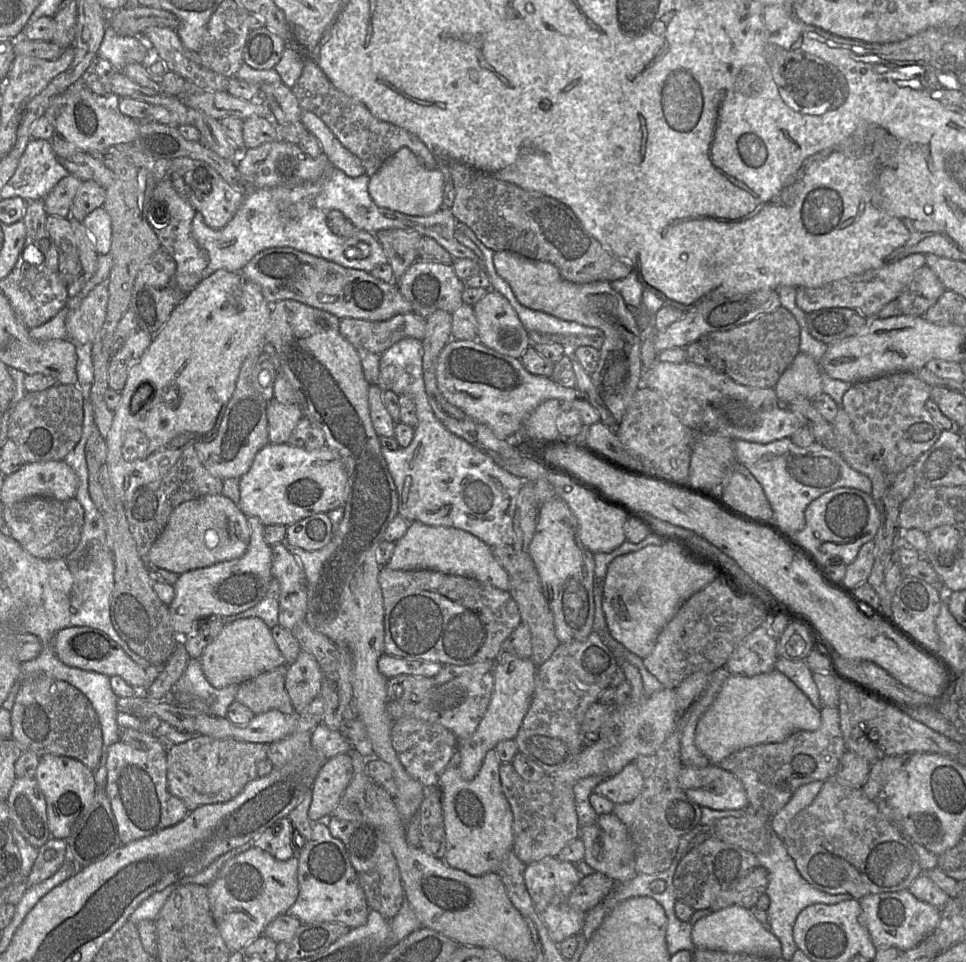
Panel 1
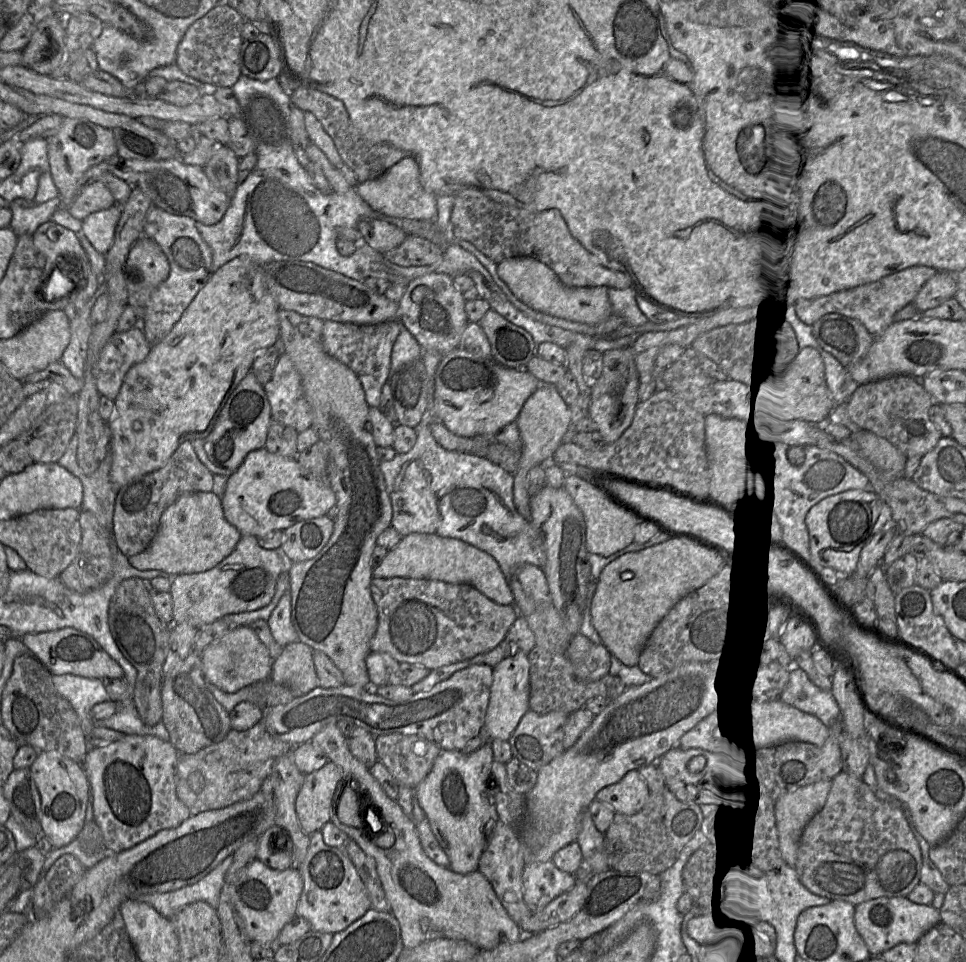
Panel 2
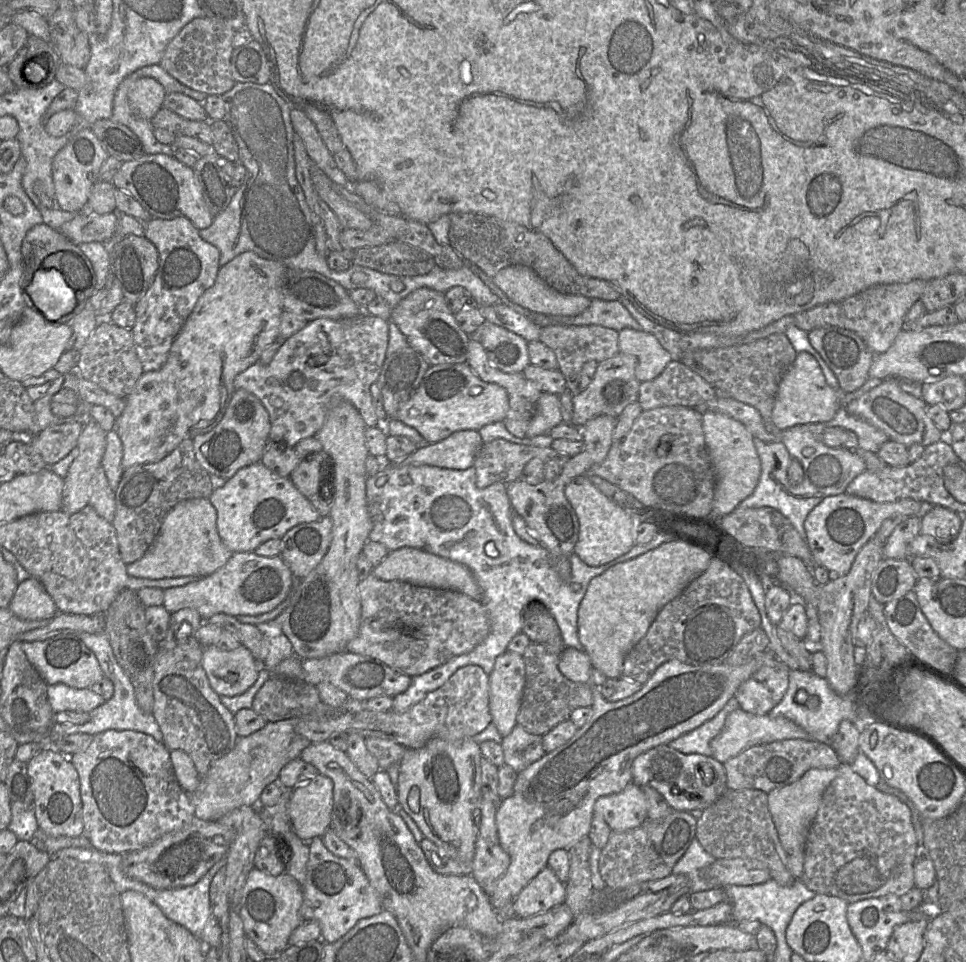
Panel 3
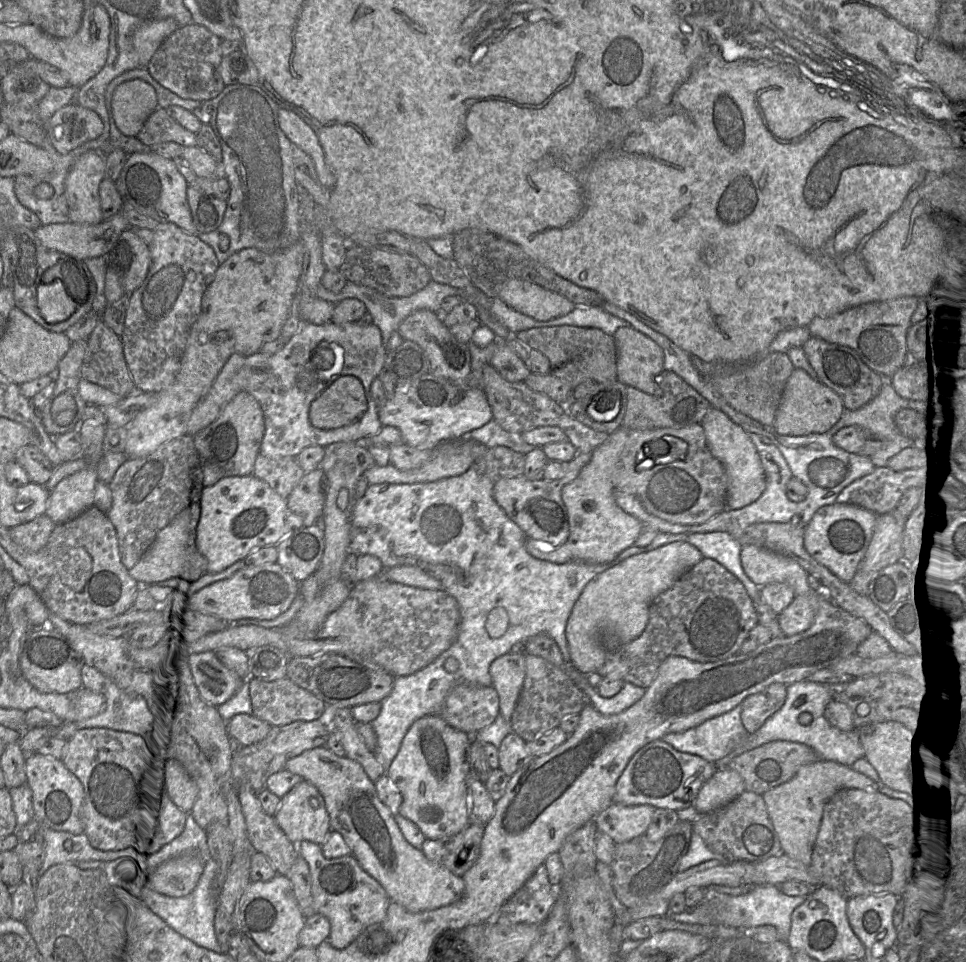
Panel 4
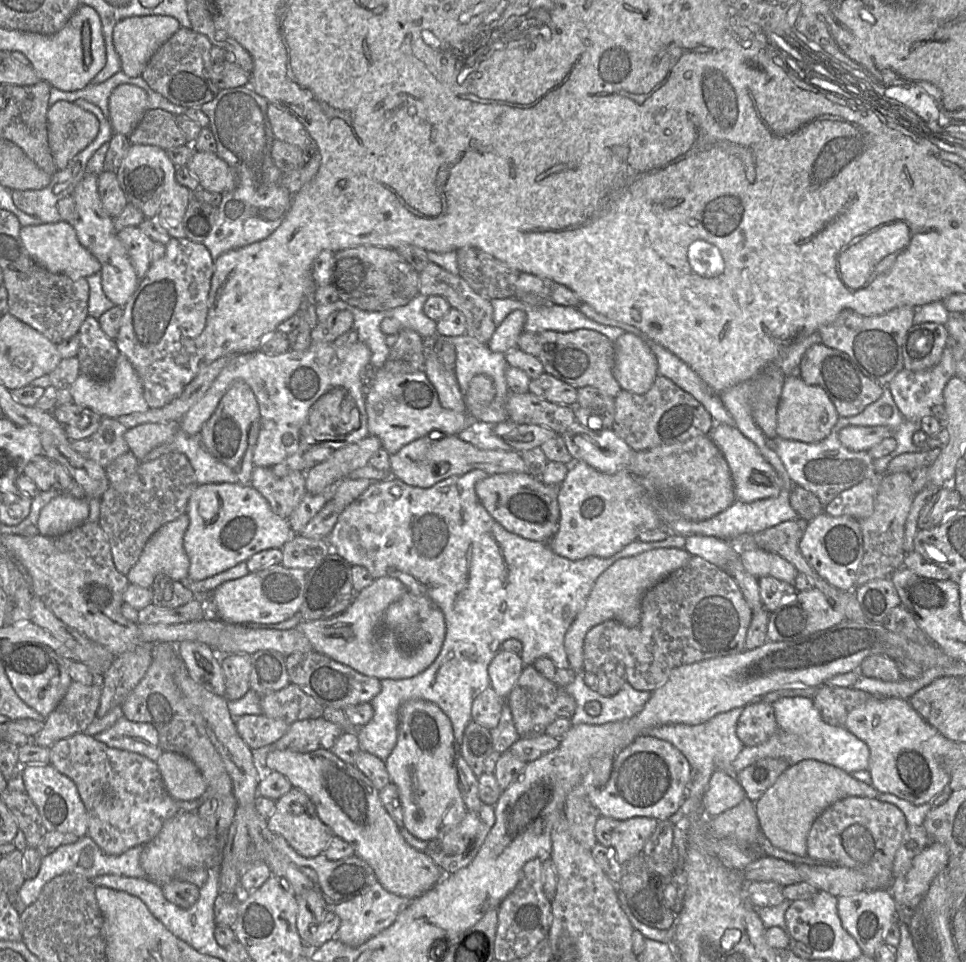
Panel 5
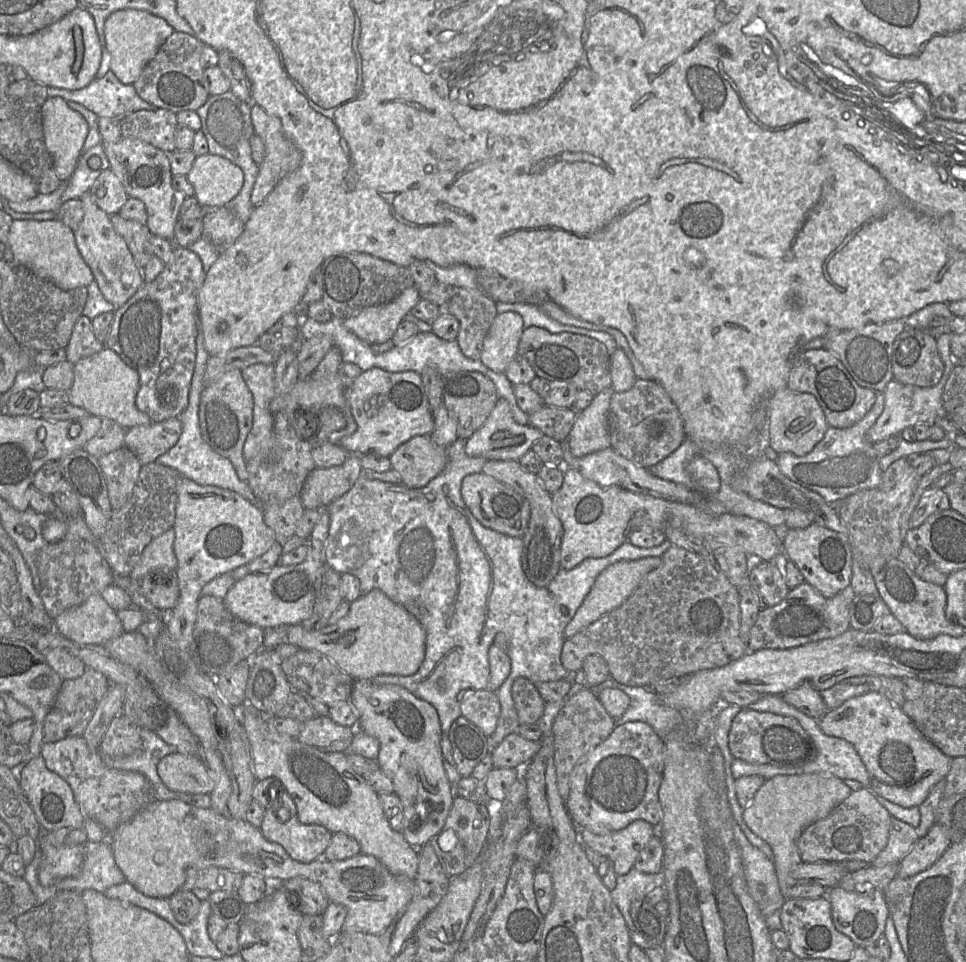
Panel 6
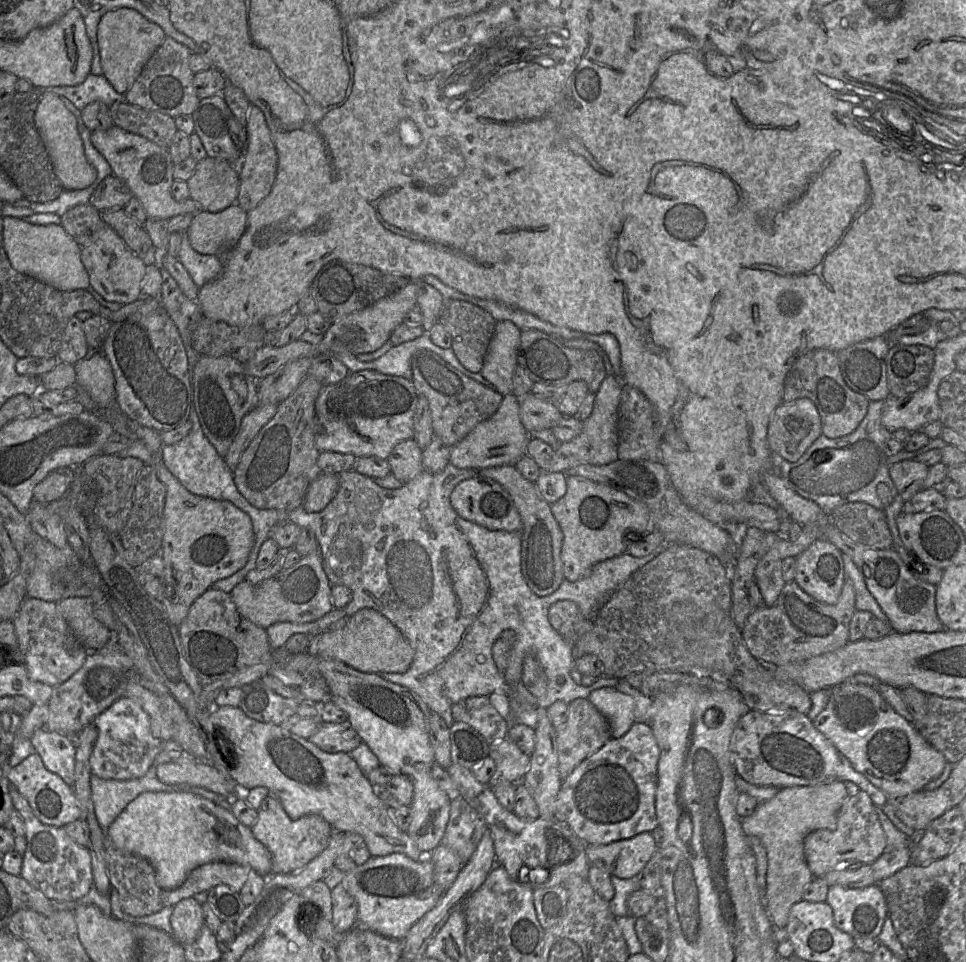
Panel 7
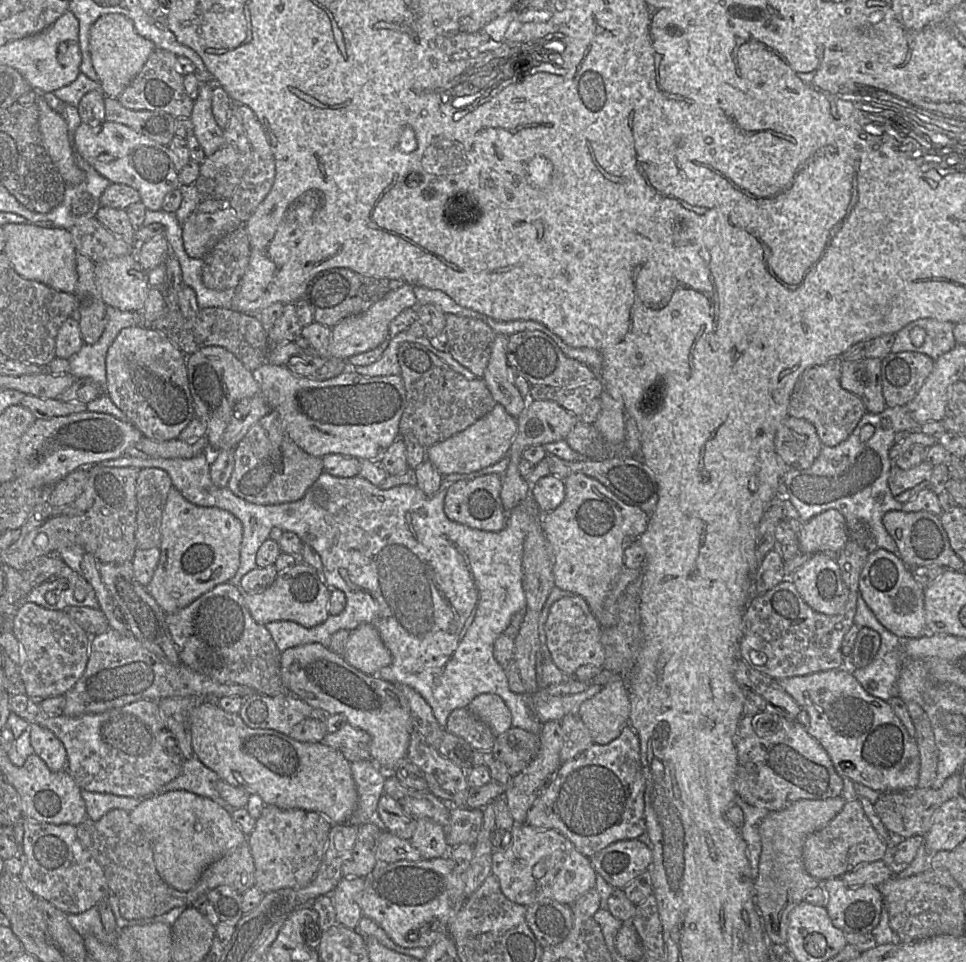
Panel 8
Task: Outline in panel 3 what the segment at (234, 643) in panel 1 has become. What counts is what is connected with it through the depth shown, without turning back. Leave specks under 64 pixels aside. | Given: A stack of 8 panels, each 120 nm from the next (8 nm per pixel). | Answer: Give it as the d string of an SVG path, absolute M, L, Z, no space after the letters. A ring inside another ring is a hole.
M243 645L230 651L221 651L216 646L206 647L201 662L210 686L219 696L243 694L255 683L261 669Z

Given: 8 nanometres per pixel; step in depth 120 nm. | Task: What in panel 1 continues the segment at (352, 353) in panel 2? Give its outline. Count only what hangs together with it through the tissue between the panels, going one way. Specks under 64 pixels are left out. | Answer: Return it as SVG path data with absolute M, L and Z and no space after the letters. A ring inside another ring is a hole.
M413 311L395 315L383 321L371 321L357 318L344 318L340 320L340 333L357 351L366 381L368 384L378 384L380 358L385 350L403 338L411 337L420 341L425 336L427 318Z

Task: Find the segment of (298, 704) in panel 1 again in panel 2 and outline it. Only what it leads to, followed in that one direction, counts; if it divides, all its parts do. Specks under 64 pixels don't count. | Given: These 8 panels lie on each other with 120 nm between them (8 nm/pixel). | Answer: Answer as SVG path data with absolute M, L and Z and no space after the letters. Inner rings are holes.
M296 640L274 659L270 679L287 687L295 697L308 694L319 687L313 657L314 651Z

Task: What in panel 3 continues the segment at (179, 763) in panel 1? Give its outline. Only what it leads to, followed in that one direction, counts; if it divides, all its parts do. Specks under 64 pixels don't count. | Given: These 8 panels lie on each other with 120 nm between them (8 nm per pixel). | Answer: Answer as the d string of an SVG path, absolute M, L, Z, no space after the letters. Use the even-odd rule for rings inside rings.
M298 718L268 722L265 727L246 737L238 737L234 748L222 758L214 761L208 772L200 778L198 788L189 795L197 819L217 821L230 811L242 807L257 807L262 791L271 783L278 781L279 773L292 760L298 758L312 743L299 735L295 728Z

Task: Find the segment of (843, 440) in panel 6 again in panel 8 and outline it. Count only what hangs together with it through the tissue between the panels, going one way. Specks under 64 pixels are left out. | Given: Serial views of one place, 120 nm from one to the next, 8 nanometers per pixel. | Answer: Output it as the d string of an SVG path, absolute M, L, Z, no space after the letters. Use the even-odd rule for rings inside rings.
M886 407L878 414L867 412L862 416L852 434L835 446L824 446L814 463L807 469L786 469L780 484L780 495L787 498L796 508L802 522L828 510L835 509L844 517L846 524L850 521L865 522L875 539L877 548L883 548L897 554L893 538L883 526L884 514L892 510L902 510L888 487L888 477L894 461L890 458L890 449L895 444L897 432L911 432L919 425L911 416L908 408ZM866 425L874 426L874 433L866 441L860 439Z

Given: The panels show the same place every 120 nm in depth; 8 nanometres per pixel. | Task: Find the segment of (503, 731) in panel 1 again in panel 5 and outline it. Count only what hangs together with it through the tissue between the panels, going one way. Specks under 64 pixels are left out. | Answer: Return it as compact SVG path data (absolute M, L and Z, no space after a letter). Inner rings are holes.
M502 649L488 667L491 687L501 698L507 700L523 669L524 663L519 654Z

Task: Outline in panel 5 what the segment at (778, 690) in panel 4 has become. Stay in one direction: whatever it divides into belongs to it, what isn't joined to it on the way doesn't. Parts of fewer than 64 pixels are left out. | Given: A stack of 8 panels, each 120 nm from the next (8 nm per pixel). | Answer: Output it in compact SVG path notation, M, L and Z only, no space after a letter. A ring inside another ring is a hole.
M754 700L743 707L736 734L744 747L766 742L776 730L777 722L772 703Z

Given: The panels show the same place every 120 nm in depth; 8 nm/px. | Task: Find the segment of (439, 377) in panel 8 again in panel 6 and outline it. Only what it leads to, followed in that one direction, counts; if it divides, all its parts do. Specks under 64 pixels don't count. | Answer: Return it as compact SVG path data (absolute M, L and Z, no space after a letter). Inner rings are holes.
M449 372L442 376L442 402L457 422L457 437L468 439L487 420L499 396L494 383L480 372Z

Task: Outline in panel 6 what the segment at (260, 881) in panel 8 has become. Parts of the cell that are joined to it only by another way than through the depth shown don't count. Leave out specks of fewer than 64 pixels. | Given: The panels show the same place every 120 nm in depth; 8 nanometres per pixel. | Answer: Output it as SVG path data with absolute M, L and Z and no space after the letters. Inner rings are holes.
M283 788L278 790L277 797L265 808L259 829L268 841L281 845L292 859L306 864L323 857L332 836L321 825L300 823L295 803Z

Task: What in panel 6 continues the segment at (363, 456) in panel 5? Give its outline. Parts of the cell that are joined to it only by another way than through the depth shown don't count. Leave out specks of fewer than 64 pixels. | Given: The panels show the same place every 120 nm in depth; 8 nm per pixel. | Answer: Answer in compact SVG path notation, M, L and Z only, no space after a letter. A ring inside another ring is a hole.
M350 454L341 465L312 470L300 493L304 508L326 509L345 494L362 475L361 456Z

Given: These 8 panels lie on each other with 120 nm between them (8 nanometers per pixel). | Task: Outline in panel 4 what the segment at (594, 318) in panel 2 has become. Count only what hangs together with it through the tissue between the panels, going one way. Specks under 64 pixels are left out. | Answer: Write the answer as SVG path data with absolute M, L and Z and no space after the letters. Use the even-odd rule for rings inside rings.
M521 279L507 281L498 297L509 307L538 321L565 316L576 308L564 296Z

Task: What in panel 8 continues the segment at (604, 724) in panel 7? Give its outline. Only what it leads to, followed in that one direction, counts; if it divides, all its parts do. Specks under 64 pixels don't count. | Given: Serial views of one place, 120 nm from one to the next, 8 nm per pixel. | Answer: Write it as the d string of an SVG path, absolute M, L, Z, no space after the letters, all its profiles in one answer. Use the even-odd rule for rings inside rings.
M567 714L561 722L562 748L561 764L577 757L595 742L579 714Z

